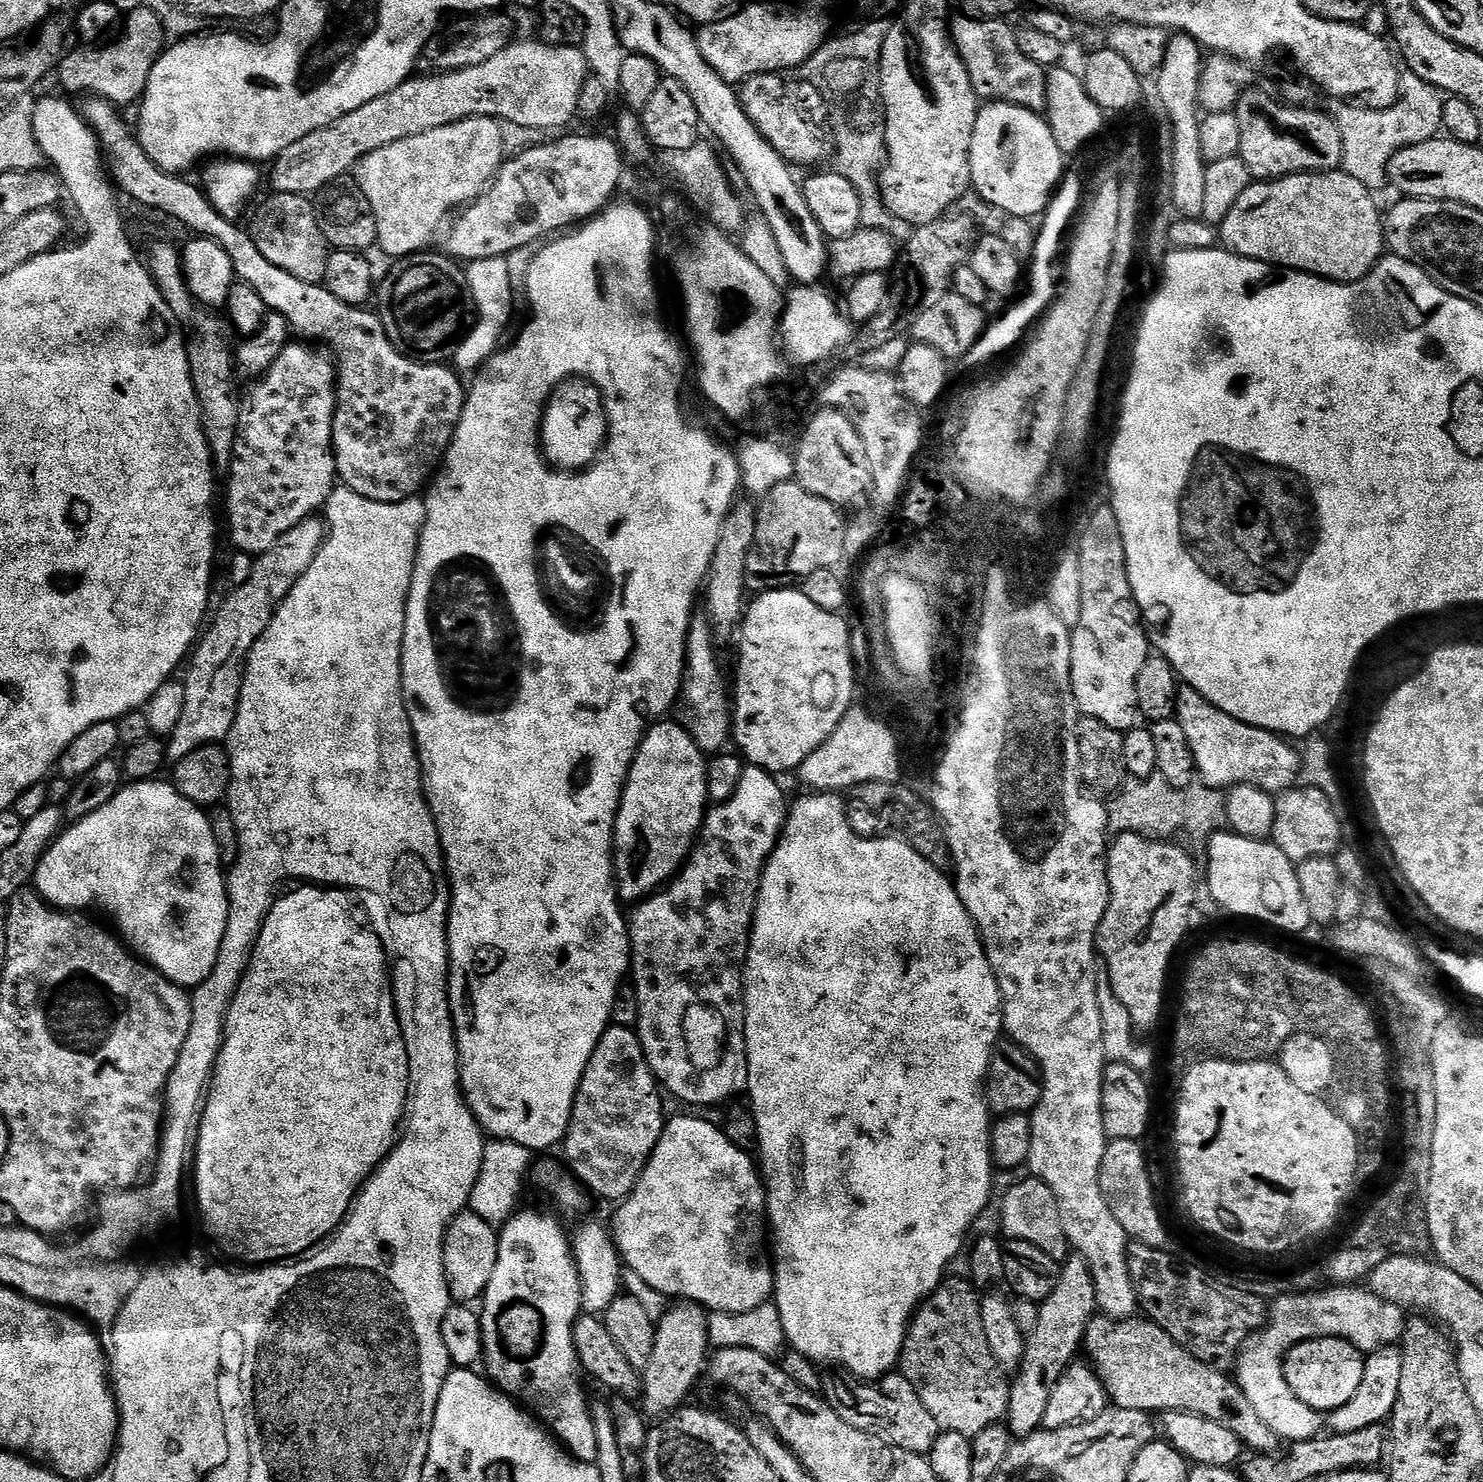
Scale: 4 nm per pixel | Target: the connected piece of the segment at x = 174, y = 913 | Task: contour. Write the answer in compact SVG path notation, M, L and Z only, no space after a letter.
M140 778L132 785L121 787L110 802L90 815L83 816L71 826L65 827L60 835L48 845L48 851L40 858L34 873L34 888L41 900L61 910L88 910L84 908L101 908L116 923L115 931L119 939L149 968L155 968L172 984L185 990L193 990L211 974L219 956L220 943L226 933L228 916L227 886L225 884L226 868L220 859L220 848L215 840L209 813L203 807L190 802L171 782L163 784L160 778Z

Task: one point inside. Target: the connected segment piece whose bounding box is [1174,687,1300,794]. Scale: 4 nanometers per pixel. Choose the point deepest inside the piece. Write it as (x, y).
(1227, 751)

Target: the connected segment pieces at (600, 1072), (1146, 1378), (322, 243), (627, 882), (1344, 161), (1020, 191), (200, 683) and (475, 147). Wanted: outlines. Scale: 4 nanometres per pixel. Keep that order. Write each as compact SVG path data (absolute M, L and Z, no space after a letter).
M609 1026L600 1035L598 1046L580 1080L576 1100L572 1103L568 1134L562 1141L562 1149L568 1155L567 1167L593 1197L601 1196L604 1200L619 1202L629 1196L632 1187L640 1181L644 1165L652 1157L654 1146L664 1132L666 1115L663 1099L661 1085L648 1064L639 1035L632 1028Z
M1097 1314L1088 1322L1088 1330L1084 1334L1083 1347L1088 1348L1088 1356L1092 1359L1095 1375L1100 1377L1101 1384L1104 1385L1104 1391L1107 1399L1111 1401L1115 1407L1125 1408L1126 1410L1144 1411L1149 1414L1159 1414L1162 1412L1189 1412L1190 1414L1202 1414L1202 1418L1210 1418L1210 1422L1218 1422L1218 1426L1223 1426L1225 1430L1230 1430L1241 1442L1244 1443L1245 1449L1251 1450L1256 1454L1272 1454L1277 1450L1276 1447L1282 1444L1279 1436L1274 1434L1274 1430L1270 1430L1270 1426L1266 1426L1266 1422L1262 1422L1262 1417L1258 1415L1258 1410L1254 1410L1254 1406L1250 1406L1250 1398L1246 1398L1246 1394L1240 1389L1239 1384L1231 1375L1228 1376L1224 1372L1219 1372L1219 1367L1202 1362L1194 1353L1183 1348L1178 1342L1174 1342L1174 1338L1170 1338L1170 1334L1166 1334L1166 1330L1162 1330L1153 1320L1147 1318L1129 1318L1129 1319L1112 1319L1105 1314Z
M276 192L261 206L260 210L252 224L248 226L251 240L258 247L258 250L274 266L279 266L280 269L286 270L286 274L294 274L294 278L302 278L302 282L321 283L324 279L324 270L328 261L330 245L318 226L318 218L316 217L313 201L307 195L299 192Z
M656 722L649 727L648 731L645 732L643 740L640 741L640 747L636 749L636 757L632 759L632 767L628 770L628 779L624 782L624 793L620 795L620 808L616 811L616 826L614 829L614 879L618 885L618 896L621 901L627 902L627 900L632 900L631 902L640 902L645 898L653 895L657 890L663 889L665 885L669 883L679 873L683 863L688 858L689 852L692 851L694 847L694 841L699 837L700 825L704 823L704 817L706 815L706 809L709 807L710 801L708 798L708 766L706 763L705 753L701 752L699 746L694 742L694 738L688 733L687 727L683 723L677 722L677 724L664 724L668 722Z
M1403 69L1400 74L1401 96L1391 105L1389 109L1370 109L1363 105L1357 105L1349 101L1329 99L1327 106L1324 106L1326 115L1334 122L1338 128L1339 138L1342 140L1342 150L1340 154L1341 171L1348 176L1358 179L1370 190L1376 190L1382 182L1385 183L1387 177L1387 162L1399 149L1419 143L1422 138L1422 131L1430 134L1433 128L1441 127L1441 106L1443 97L1439 89L1430 86L1422 81L1416 74L1408 69Z
M988 102L977 111L970 125L968 142L968 176L970 184L988 204L1001 208L1008 216L1038 217L1045 211L1050 198L1060 184L1066 172L1064 167L1065 153L1061 152L1054 134L1048 128L1047 119L1043 115L1019 108L1013 104Z
M316 518L301 521L263 553L262 558L253 563L247 582L229 591L224 605L217 610L212 625L210 620L203 629L187 661L188 673L182 677L185 704L182 706L178 724L166 740L166 756L169 761L186 758L186 754L203 748L206 744L216 744L227 737L240 701L240 681L244 678L248 651L266 630L272 615L276 613L276 607L288 595L296 579L308 569L310 562L316 557L321 539L321 521L320 524Z
M469 116L452 124L426 129L363 156L355 165L354 179L376 215L378 248L391 258L407 258L423 253L431 245L428 243L439 230L444 215L451 208L456 210L475 200L488 187L501 163L499 126L490 116Z

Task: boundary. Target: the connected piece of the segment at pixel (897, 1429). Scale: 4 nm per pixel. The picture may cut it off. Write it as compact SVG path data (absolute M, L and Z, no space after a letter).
M889 1374L875 1382L847 1379L825 1379L822 1395L841 1418L850 1422L850 1426L858 1426L858 1430L866 1430L874 1434L874 1438L882 1438L882 1442L898 1446L902 1450L921 1454L930 1451L942 1430L936 1425L934 1418L930 1418L930 1410L922 1406L922 1398L918 1398L914 1386L910 1386L905 1376Z

